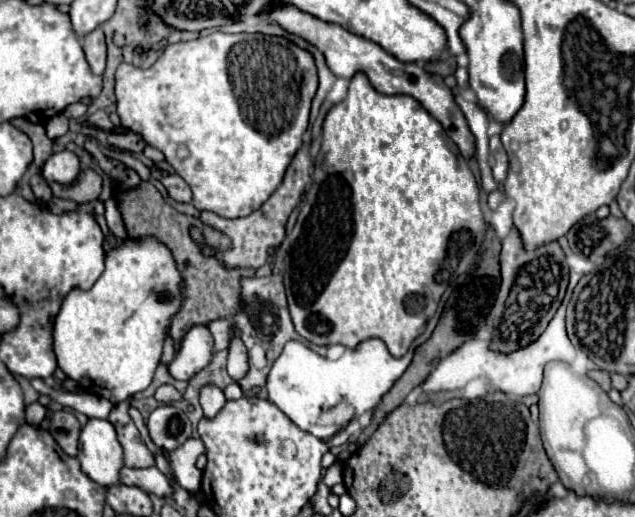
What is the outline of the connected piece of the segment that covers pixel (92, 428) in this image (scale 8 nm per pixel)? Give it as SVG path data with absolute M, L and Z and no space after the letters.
M89 418L79 438L79 462L81 470L101 486L119 482L119 470L123 468L123 452L117 440L117 432L109 420Z

